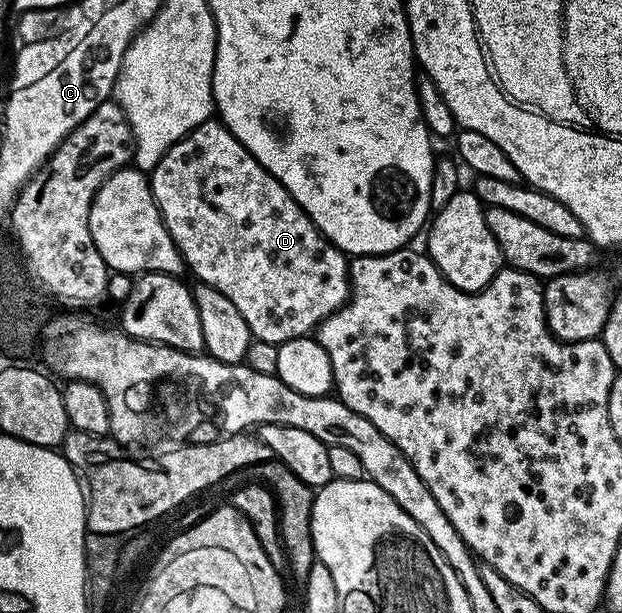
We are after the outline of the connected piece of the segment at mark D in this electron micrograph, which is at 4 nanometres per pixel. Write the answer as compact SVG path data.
M222 121L202 122L197 128L193 128L193 132L186 134L180 142L173 144L173 148L169 148L169 152L165 152L165 156L161 156L161 160L151 169L149 174L153 179L153 189L157 195L155 203L161 212L169 236L173 236L177 248L181 252L186 269L192 270L200 283L211 285L233 302L234 307L244 317L245 324L251 329L252 339L259 341L260 338L263 342L278 344L288 342L290 338L302 338L310 335L319 323L324 322L331 314L338 312L347 302L351 292L348 255L337 249L316 228L313 220L295 203L293 196L287 192L287 189L247 151L245 144L241 144L241 140L237 140L237 136L233 136L233 132L229 132L229 128L224 126Z

